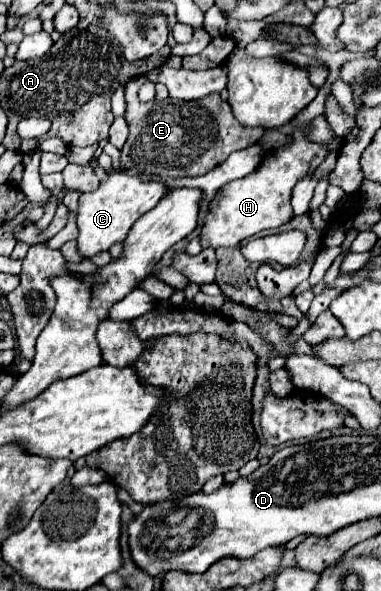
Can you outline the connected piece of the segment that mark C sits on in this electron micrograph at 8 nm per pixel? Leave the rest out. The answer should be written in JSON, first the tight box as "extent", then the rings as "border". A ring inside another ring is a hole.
{"extent":[78,173,168,257],"border":[[[114,173],[108,175],[104,183],[92,193],[82,193],[78,201],[78,251],[82,257],[92,257],[100,251],[108,251],[114,243],[122,243],[130,231],[130,227],[168,191],[168,185],[164,181],[144,181],[136,175],[126,173]]]}

